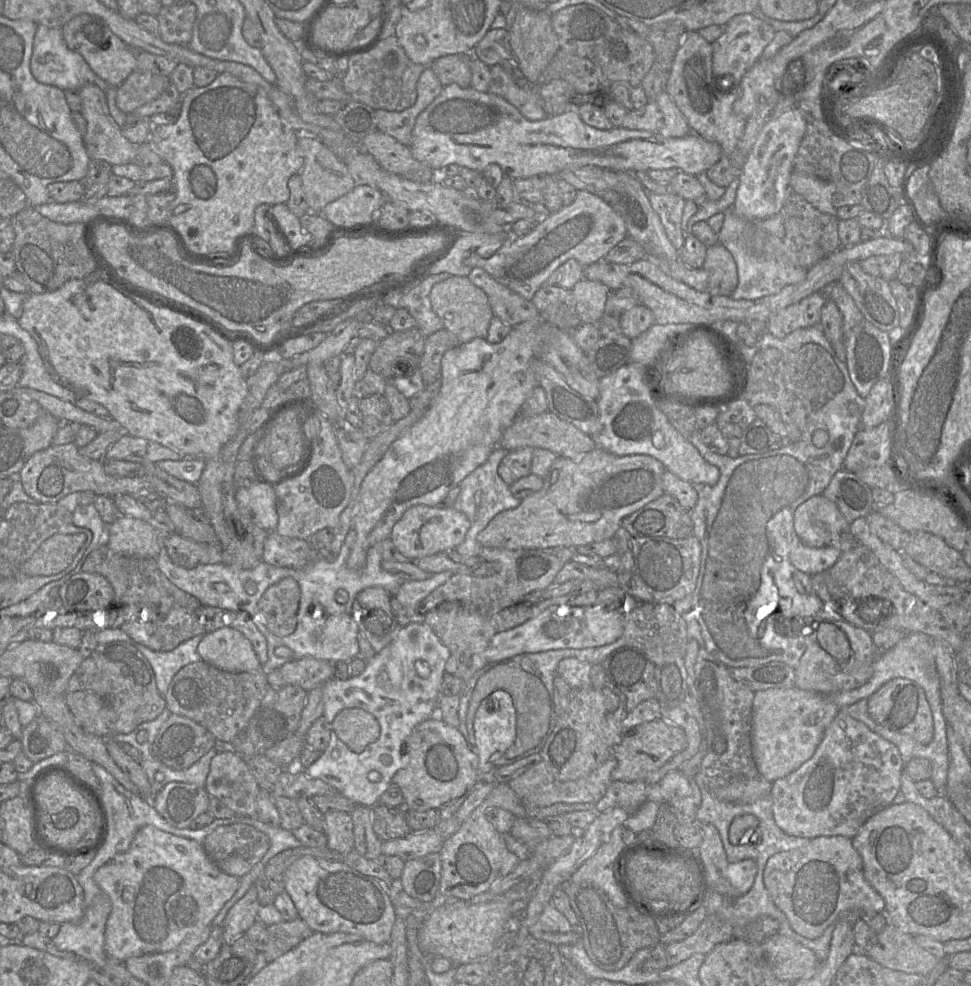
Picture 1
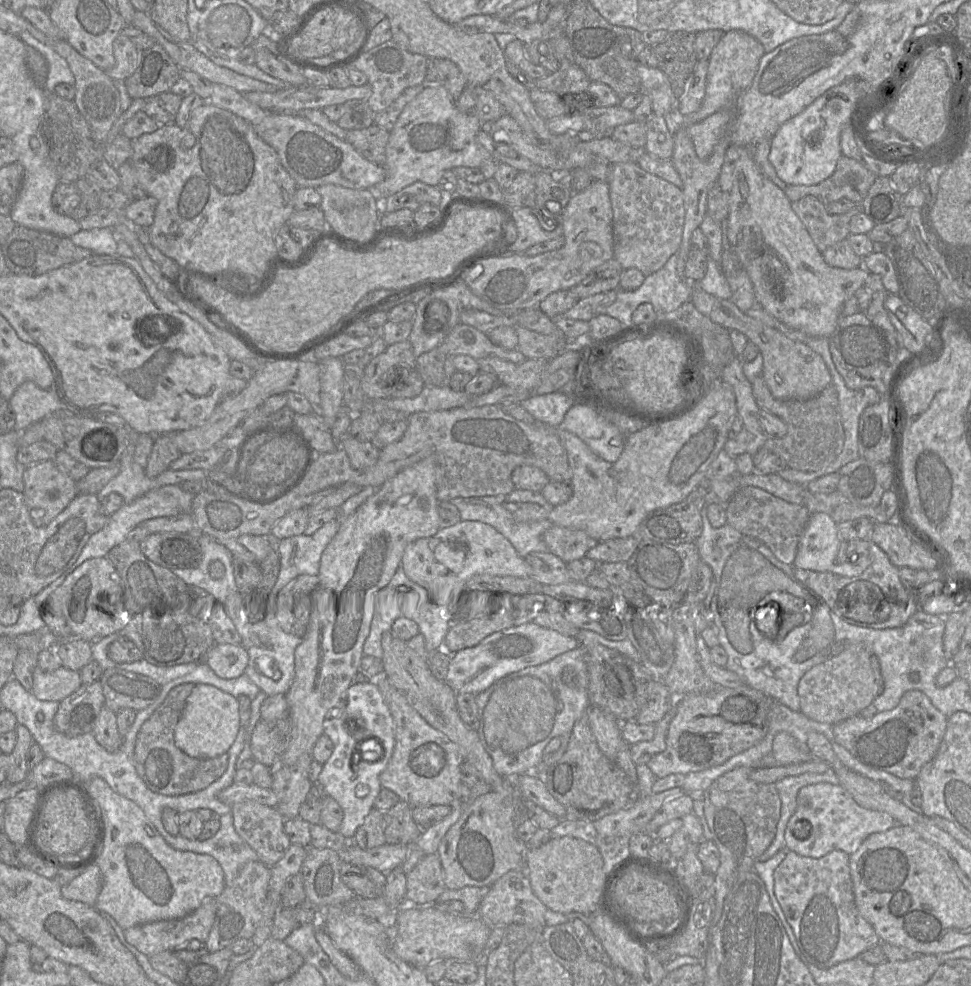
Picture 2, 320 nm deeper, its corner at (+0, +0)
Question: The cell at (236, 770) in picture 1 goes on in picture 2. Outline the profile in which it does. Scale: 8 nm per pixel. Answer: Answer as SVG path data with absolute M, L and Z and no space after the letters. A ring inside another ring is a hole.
M253 800L231 805L233 825L239 836L269 867L281 860L292 844L284 831L285 818L275 807Z

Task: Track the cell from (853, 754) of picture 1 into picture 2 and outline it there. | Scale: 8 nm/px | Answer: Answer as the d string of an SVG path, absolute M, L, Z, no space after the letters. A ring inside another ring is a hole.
M840 784L807 785L798 792L796 810L785 829L785 845L790 851L811 858L821 858L834 850L851 855L868 836L891 829L895 822L894 818L885 812L858 805Z

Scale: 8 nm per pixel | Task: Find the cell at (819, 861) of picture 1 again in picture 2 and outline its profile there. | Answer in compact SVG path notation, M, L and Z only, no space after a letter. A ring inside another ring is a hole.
M841 850L821 858L790 851L774 871L776 898L805 959L819 969L854 959L881 942L856 907L849 857Z

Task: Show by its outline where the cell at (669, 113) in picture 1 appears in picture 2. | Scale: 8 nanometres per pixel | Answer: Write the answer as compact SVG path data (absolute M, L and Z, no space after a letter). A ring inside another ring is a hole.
M638 64L636 72L642 82L642 92L651 98L653 113L662 116L671 113L676 102L669 79L663 71Z

